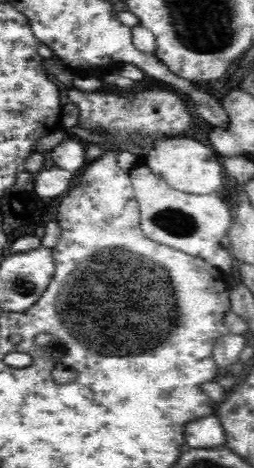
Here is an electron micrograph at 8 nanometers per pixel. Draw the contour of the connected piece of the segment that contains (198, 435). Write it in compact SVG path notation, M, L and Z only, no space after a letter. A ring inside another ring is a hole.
M214 415L184 424L184 435L191 448L220 447L226 443L224 427Z

